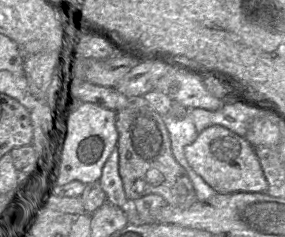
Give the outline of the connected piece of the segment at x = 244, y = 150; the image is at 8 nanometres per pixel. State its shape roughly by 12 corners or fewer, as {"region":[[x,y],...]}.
{"region":[[212,125],[184,148],[218,194],[265,193],[252,145]]}

